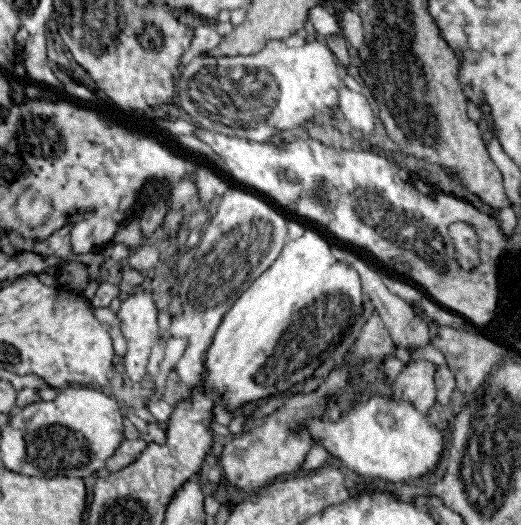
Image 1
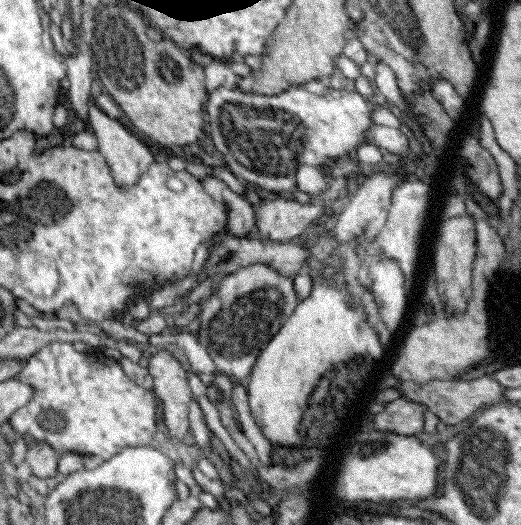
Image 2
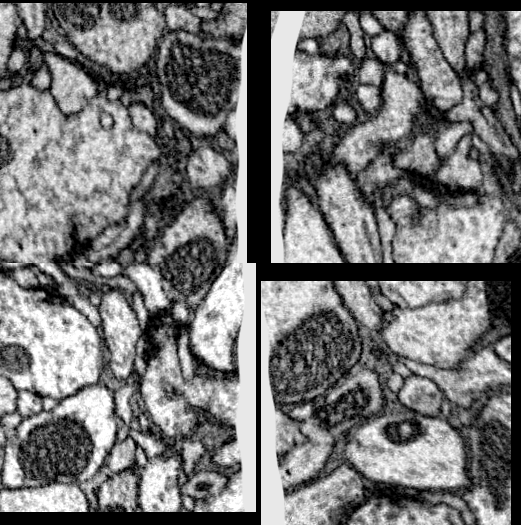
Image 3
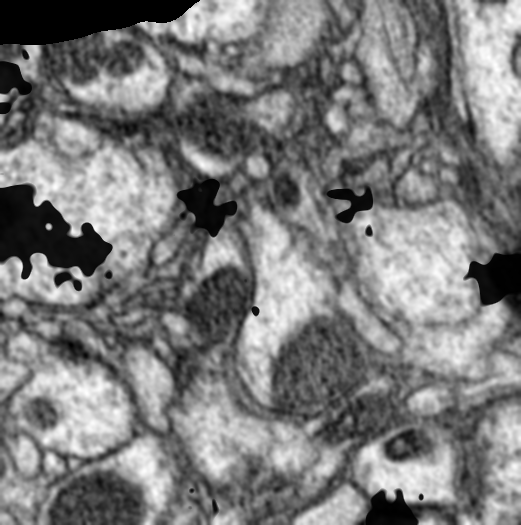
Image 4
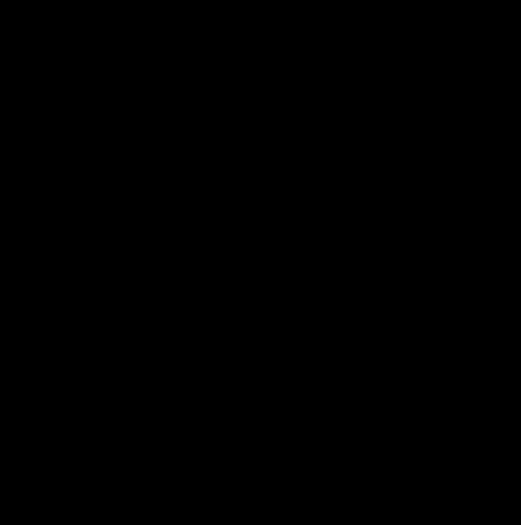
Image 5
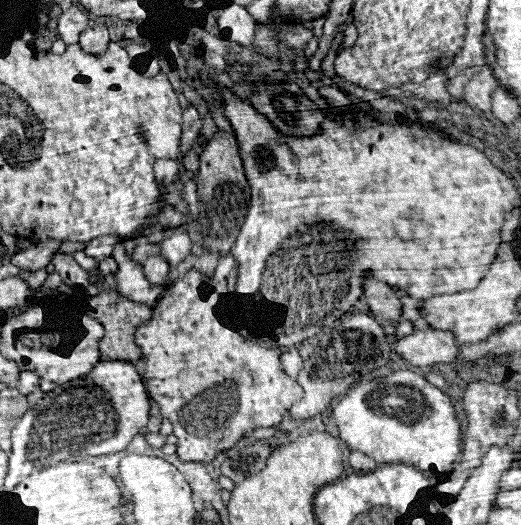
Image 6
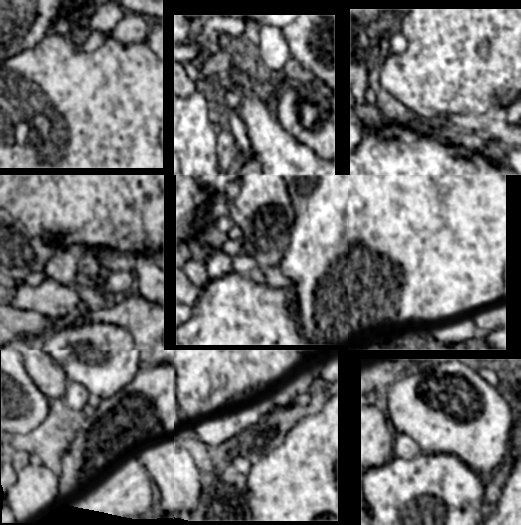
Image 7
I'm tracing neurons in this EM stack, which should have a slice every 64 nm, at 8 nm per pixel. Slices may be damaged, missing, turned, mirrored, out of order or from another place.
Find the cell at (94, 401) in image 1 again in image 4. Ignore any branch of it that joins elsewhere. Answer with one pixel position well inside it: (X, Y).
(113, 501)

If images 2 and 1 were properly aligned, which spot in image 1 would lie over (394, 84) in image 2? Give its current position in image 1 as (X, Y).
(365, 42)

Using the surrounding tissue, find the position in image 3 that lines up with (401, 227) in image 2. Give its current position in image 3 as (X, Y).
(369, 193)

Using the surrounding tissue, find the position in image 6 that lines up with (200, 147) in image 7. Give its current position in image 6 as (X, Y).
(168, 114)

